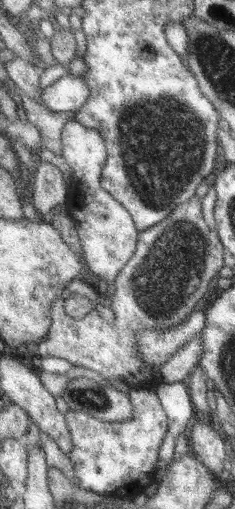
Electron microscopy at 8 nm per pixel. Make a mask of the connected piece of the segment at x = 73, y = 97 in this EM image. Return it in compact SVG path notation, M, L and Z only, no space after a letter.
M68 73L41 91L39 103L55 112L77 112L89 95L85 79Z

